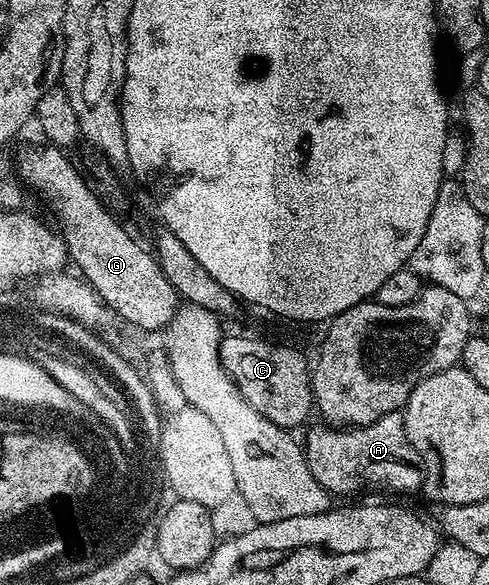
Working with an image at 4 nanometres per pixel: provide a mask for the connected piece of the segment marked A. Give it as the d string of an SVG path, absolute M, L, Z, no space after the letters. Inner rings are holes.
M403 411L386 414L361 428L337 430L332 426L319 427L309 430L308 441L304 440L302 447L310 473L333 497L360 492L364 484L369 484L372 488L385 488L388 492L416 492L423 486L424 476L426 477L424 457L418 454L418 450L414 450L414 446L406 438Z

